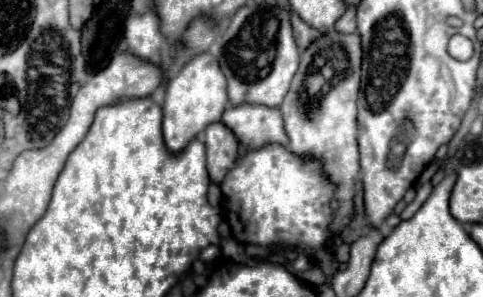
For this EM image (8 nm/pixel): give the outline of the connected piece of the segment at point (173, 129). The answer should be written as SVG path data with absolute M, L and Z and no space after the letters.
M200 53L192 61L188 61L182 71L170 79L166 87L166 97L162 105L162 135L168 151L172 155L178 155L184 151L184 147L198 137L210 123L218 123L222 117L222 111L228 105L226 95L226 79L218 67L218 61L210 53Z

